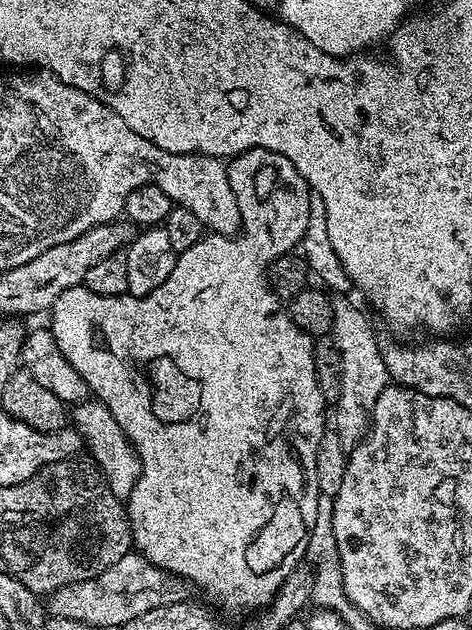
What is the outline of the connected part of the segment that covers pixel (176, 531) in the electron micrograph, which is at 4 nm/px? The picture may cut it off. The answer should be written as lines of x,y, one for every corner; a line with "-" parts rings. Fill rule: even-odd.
254,148
241,152
229,161
226,169
242,215
242,230
236,236
203,235
196,246
178,253
178,264
172,266
170,280
153,296
94,296
92,290
79,286
64,290
60,298
50,308
48,327
60,346
60,354
72,362
80,378
90,387
93,399
108,406
112,418
120,422
120,430
134,443
140,458
140,478
132,486
132,494
125,500
126,516
130,519
130,539
142,553
145,560
152,560
157,568
181,576
191,585
202,587
202,592
210,600
215,600
222,608
235,608
238,612
250,612
253,608
265,610
274,602
274,596
284,586
294,569
303,563
306,555
305,544
316,525
319,490
316,482
316,450
320,438
328,430
328,416
322,413
324,401
314,378
314,342
304,330
290,320
289,311
278,303
277,294
270,286
266,271
271,260
287,255
299,247
306,229
308,189
306,180
298,174
296,166
275,152
263,152

